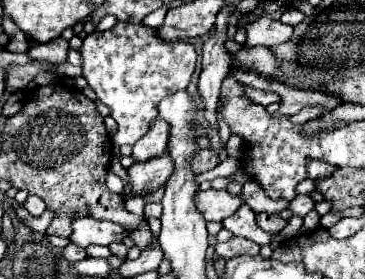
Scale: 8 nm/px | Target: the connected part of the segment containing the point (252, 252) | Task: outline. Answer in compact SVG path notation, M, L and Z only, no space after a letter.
M231 238L227 242L219 242L215 246L217 254L225 260L229 258L235 258L235 256L241 256L241 254L247 254L247 256L257 256L259 254L259 244L253 244L253 242L247 242L245 238Z

